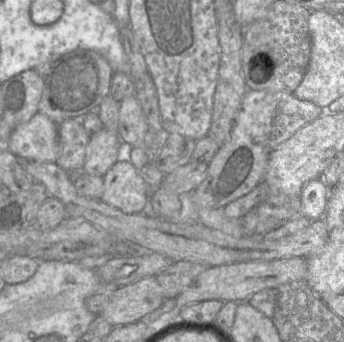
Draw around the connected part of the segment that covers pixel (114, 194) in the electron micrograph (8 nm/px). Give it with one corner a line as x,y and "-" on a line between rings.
130,161
115,162
103,181
102,201
126,214
150,214
145,182

